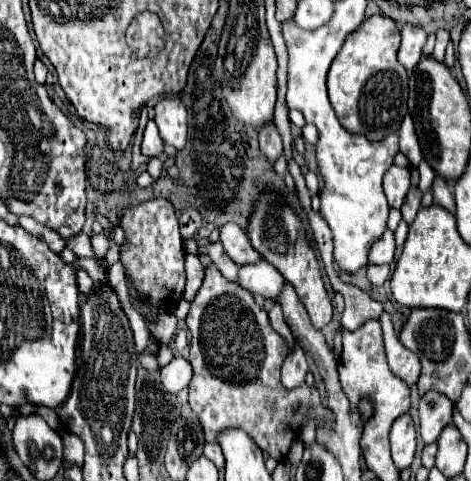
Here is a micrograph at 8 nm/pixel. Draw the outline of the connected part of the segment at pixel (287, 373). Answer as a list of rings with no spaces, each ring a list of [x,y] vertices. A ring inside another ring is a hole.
[[[296,347],[284,359],[284,365],[282,365],[282,385],[288,387],[288,389],[300,387],[304,383],[304,379],[306,379],[306,373],[308,373],[306,355],[304,355],[302,347]]]

